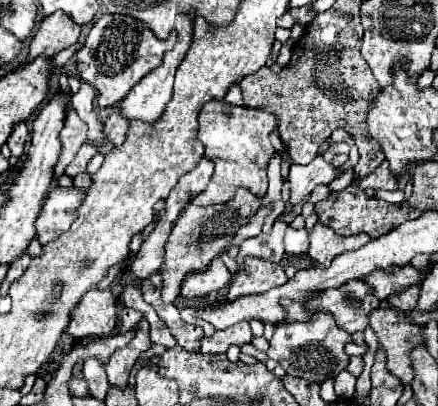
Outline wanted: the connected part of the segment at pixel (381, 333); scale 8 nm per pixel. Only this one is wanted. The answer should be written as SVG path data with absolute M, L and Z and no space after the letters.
M376 308L370 314L370 328L378 336L380 344L386 352L388 372L396 374L400 382L406 386L412 382L412 366L408 352L414 344L422 342L420 328L412 326L400 312Z

